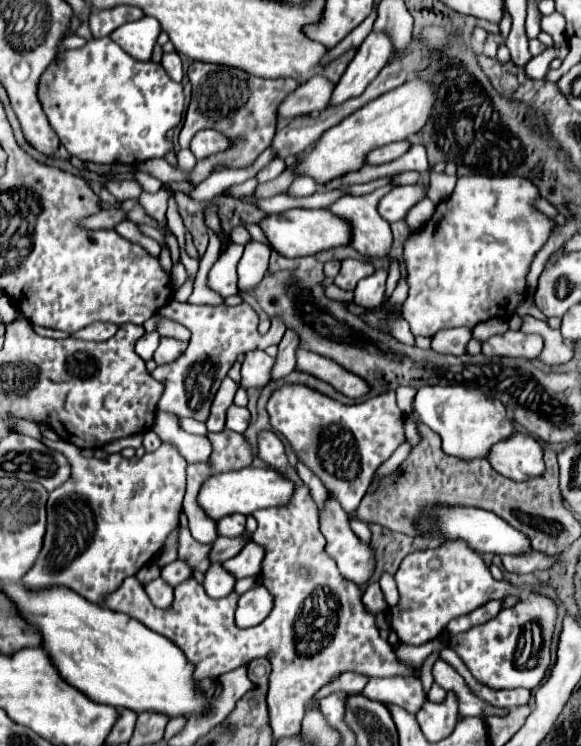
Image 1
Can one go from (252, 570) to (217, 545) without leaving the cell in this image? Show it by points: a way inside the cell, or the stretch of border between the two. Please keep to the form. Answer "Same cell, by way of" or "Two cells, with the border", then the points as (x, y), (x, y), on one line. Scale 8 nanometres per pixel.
Two cells, with the border (221, 563), (224, 563), (226, 560), (229, 560), (231, 558), (234, 558), (245, 547), (249, 540)

